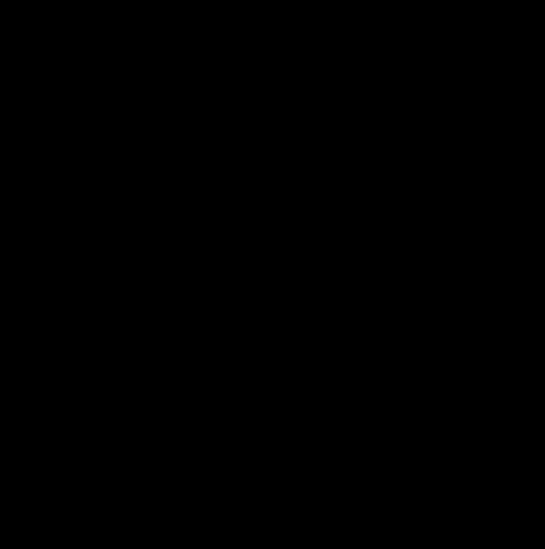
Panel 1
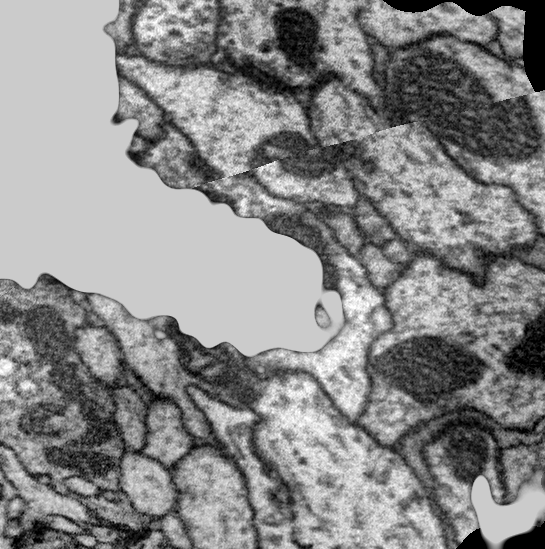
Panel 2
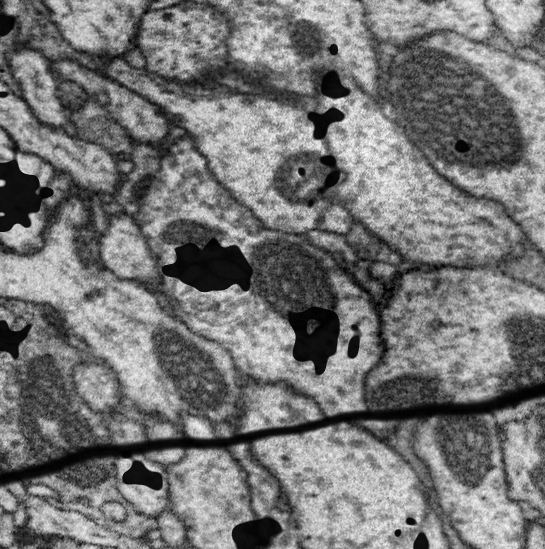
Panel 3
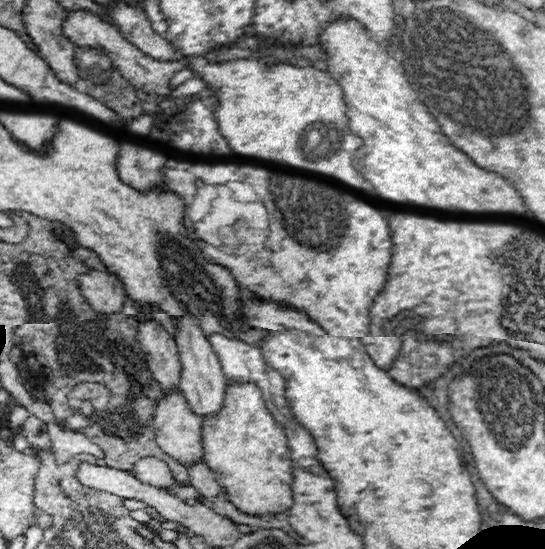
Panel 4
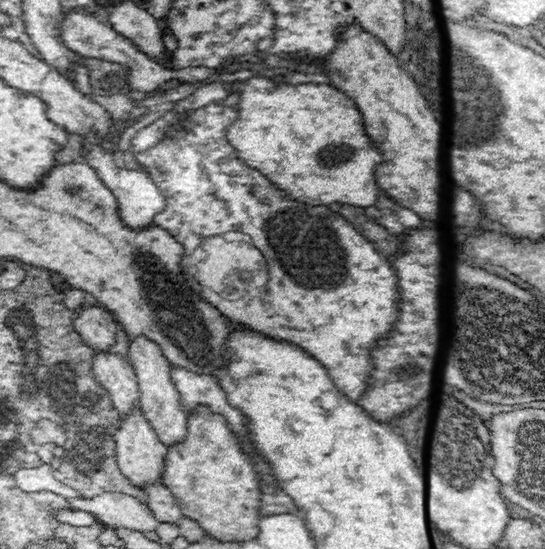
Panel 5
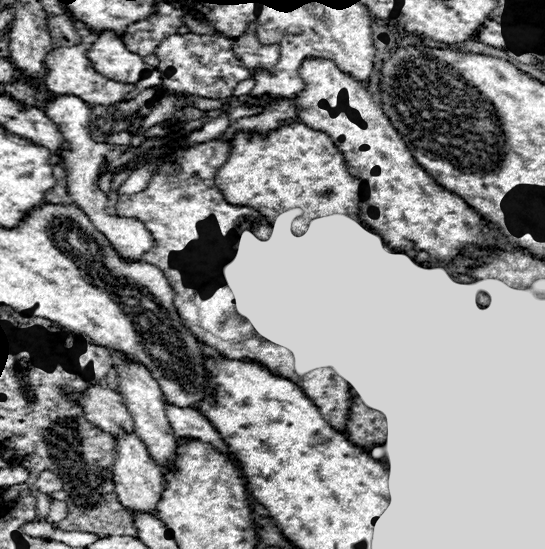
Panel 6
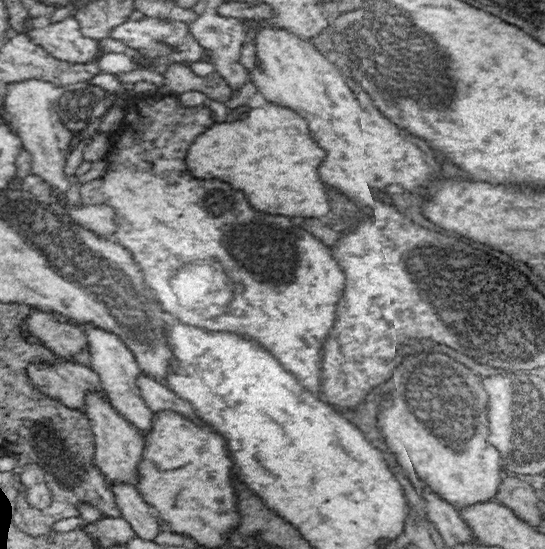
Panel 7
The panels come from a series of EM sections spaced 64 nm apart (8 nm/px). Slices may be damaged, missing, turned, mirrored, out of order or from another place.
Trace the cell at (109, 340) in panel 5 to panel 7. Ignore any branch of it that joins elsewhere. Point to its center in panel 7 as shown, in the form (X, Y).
(64, 340)

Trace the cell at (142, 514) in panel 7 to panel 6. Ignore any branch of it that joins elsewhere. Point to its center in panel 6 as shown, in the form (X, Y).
(151, 531)

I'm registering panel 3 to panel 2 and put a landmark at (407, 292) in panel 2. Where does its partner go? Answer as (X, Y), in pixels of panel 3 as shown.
(407, 319)

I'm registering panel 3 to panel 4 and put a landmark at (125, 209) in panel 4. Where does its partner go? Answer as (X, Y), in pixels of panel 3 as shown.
(110, 292)

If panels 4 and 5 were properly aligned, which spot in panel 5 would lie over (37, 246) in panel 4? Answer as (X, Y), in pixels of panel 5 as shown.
(34, 290)

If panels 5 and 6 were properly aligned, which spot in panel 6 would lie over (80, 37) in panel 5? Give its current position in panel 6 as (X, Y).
(73, 82)

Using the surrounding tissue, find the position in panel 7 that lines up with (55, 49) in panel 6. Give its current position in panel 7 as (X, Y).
(16, 37)

